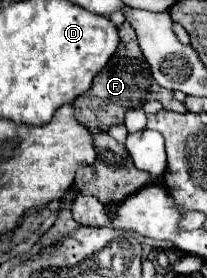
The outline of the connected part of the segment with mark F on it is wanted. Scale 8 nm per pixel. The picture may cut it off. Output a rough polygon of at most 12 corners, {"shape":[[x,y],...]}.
{"shape":[[118,26],[114,56],[74,100],[88,130],[106,132],[130,108],[158,100],[186,112],[172,90],[150,86],[134,28]]}

